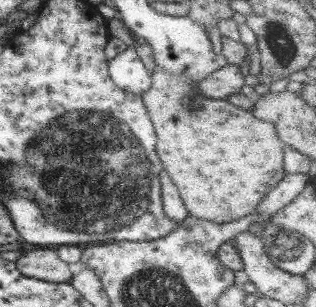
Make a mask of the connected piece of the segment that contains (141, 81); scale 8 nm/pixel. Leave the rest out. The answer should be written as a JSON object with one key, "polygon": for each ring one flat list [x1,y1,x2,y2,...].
{"polygon":[[129,48,109,62,108,73,116,87,133,94,145,93,153,85,152,76,135,49]]}

